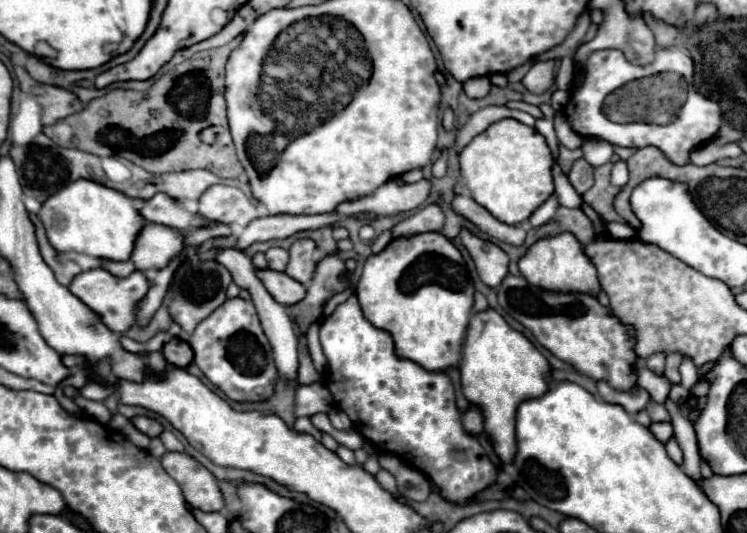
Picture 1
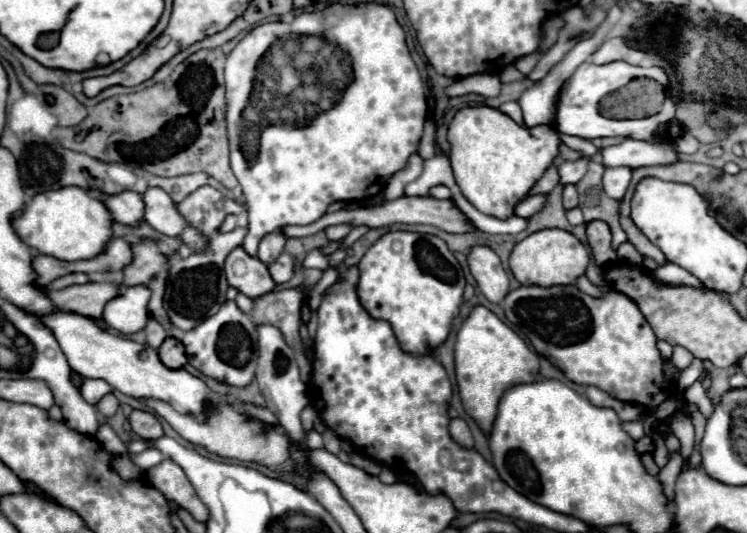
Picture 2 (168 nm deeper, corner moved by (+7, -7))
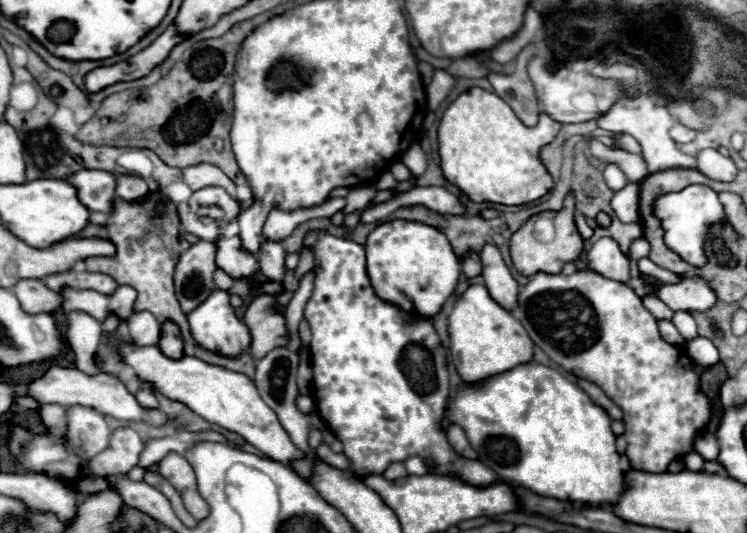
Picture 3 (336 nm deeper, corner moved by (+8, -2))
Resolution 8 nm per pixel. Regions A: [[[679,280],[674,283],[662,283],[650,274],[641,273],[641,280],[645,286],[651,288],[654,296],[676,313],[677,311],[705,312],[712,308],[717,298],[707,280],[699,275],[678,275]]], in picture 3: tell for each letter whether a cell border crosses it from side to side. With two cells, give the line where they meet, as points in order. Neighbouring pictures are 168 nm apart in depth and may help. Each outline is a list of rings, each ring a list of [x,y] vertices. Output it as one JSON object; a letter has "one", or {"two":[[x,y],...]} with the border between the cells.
{"A":"one"}

